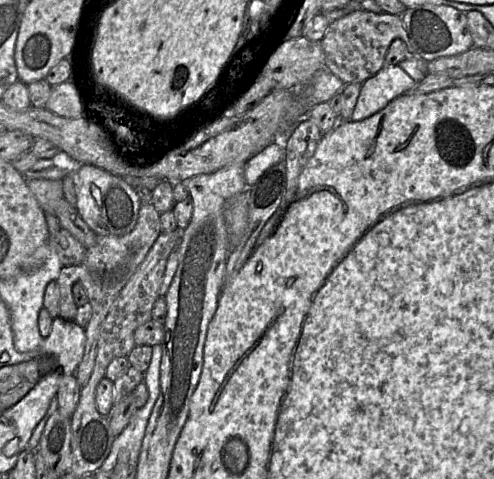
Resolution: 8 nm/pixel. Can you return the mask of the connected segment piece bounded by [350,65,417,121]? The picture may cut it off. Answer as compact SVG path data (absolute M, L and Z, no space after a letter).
M399 65L383 66L361 83L361 90L350 117L360 121L383 109L389 102L416 86L416 82Z

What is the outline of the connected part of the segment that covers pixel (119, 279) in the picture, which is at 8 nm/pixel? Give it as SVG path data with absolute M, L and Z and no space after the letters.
M152 203L140 204L136 225L130 233L124 236L97 235L95 245L86 248L85 258L79 265L62 267L56 280L59 288L59 317L70 321L75 319L78 307L74 302L72 287L76 283L80 283L84 287L92 307L92 315L85 328L86 343L83 358L74 373L81 387L87 383L94 368L101 323L106 318L119 293L143 262L160 234L160 213Z

